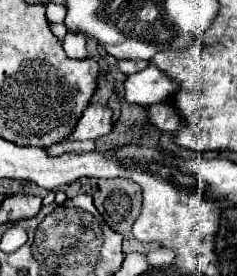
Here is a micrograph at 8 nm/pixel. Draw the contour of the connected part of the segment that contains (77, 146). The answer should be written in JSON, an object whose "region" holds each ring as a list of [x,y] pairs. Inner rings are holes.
{"region":[[[60,141],[46,149],[52,157],[64,155],[64,153],[88,153],[94,151],[94,141]]]}

